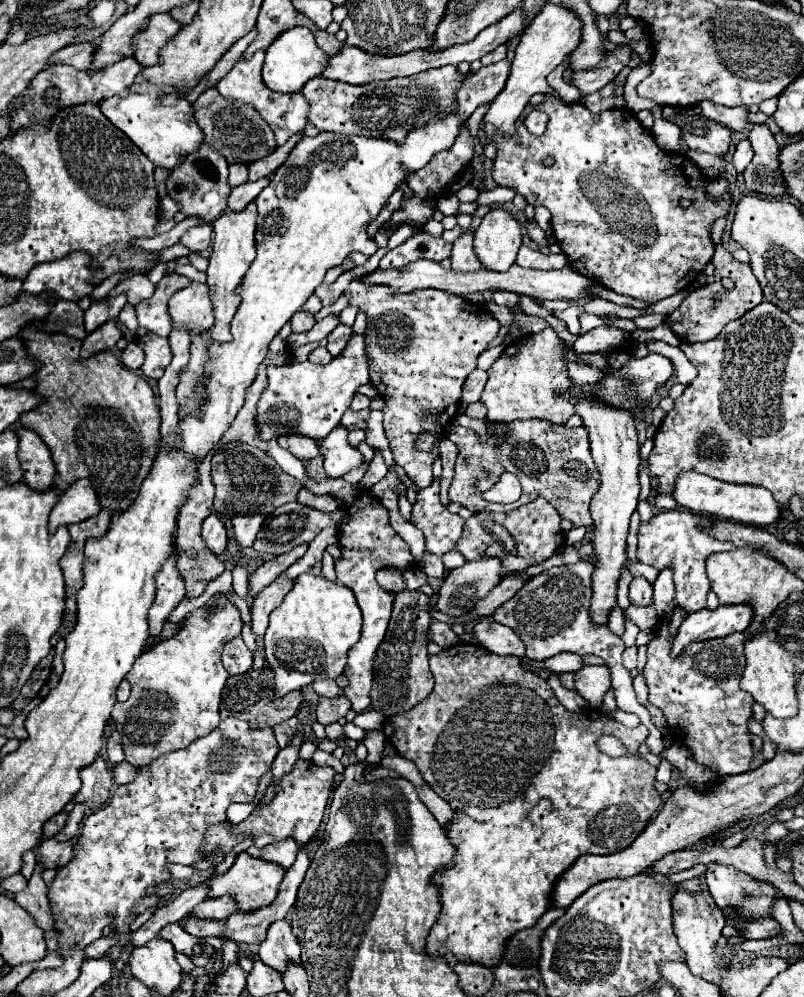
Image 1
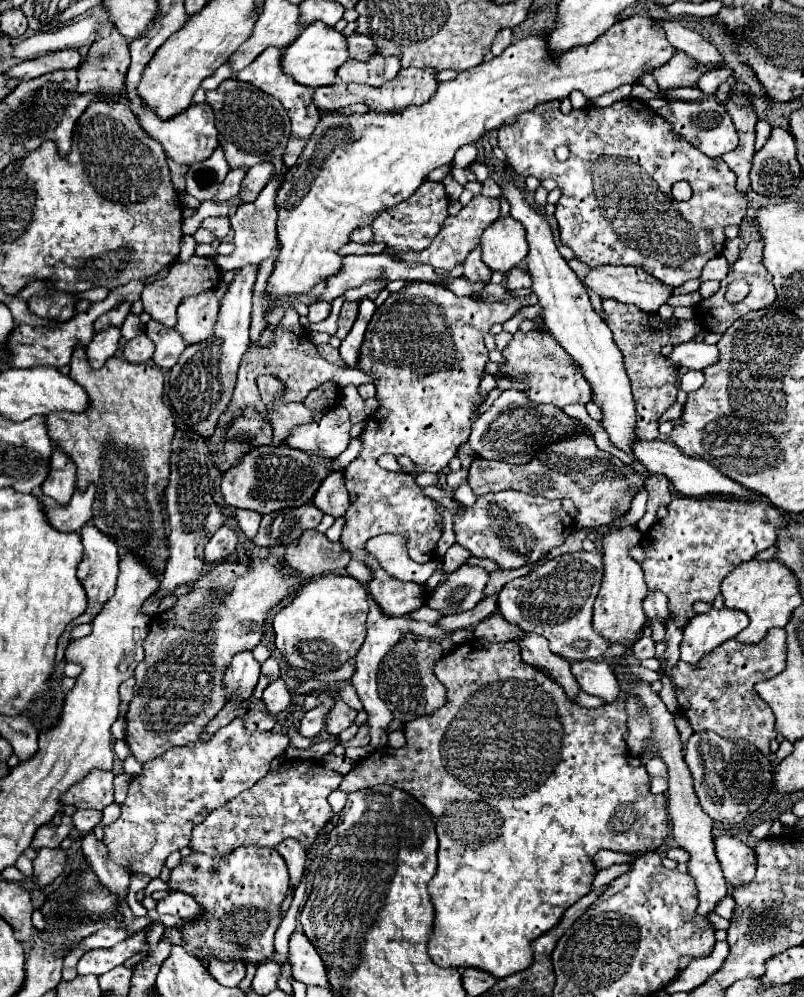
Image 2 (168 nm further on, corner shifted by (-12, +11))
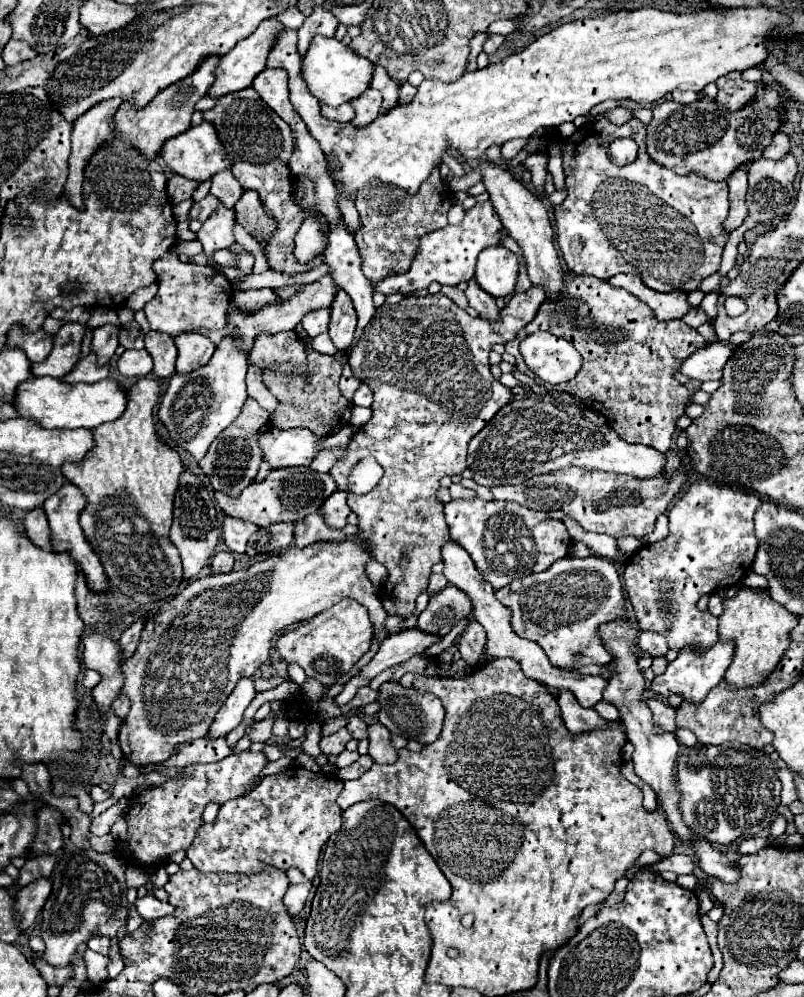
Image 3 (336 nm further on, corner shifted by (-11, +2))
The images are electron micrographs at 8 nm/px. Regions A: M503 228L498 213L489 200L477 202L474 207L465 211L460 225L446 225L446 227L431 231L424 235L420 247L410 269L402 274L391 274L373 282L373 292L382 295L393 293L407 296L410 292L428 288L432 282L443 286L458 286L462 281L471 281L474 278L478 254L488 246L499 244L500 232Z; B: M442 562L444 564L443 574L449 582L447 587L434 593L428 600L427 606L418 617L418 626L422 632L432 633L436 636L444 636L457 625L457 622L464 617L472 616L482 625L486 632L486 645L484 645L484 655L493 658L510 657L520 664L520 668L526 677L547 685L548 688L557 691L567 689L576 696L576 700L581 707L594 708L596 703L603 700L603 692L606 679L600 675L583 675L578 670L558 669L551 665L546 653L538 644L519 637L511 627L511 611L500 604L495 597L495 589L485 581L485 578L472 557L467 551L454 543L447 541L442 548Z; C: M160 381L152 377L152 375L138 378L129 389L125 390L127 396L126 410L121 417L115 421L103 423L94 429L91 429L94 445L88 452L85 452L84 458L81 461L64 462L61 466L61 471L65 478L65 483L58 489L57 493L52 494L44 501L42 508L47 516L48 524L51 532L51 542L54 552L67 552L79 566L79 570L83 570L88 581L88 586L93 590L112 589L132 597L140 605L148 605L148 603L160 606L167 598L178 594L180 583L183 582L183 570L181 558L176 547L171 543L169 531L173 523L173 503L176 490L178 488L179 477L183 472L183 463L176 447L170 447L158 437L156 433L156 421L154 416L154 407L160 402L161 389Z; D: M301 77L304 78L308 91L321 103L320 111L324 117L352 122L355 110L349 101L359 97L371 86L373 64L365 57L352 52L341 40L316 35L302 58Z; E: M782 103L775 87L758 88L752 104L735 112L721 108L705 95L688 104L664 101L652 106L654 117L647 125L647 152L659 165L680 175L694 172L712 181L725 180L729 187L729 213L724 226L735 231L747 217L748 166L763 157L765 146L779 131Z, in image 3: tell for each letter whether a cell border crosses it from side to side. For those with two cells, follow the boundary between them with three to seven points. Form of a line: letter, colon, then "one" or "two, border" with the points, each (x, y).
A: one
B: two, border (449, 584), (451, 583), (459, 587), (470, 598), (472, 614)
C: two, border (65, 480), (84, 495), (86, 504), (79, 512), (78, 522), (102, 565), (110, 587)
D: two, border (348, 102), (343, 102), (337, 106), (330, 106), (324, 102), (321, 104)
E: two, border (749, 163), (743, 162), (725, 179)

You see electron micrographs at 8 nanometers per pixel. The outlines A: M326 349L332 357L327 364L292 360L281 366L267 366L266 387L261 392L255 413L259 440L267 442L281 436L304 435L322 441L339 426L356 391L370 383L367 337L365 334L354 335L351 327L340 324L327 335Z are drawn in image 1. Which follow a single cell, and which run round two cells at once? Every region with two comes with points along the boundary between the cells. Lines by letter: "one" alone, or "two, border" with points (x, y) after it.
A: two, border (352, 334), (344, 349), (332, 358)

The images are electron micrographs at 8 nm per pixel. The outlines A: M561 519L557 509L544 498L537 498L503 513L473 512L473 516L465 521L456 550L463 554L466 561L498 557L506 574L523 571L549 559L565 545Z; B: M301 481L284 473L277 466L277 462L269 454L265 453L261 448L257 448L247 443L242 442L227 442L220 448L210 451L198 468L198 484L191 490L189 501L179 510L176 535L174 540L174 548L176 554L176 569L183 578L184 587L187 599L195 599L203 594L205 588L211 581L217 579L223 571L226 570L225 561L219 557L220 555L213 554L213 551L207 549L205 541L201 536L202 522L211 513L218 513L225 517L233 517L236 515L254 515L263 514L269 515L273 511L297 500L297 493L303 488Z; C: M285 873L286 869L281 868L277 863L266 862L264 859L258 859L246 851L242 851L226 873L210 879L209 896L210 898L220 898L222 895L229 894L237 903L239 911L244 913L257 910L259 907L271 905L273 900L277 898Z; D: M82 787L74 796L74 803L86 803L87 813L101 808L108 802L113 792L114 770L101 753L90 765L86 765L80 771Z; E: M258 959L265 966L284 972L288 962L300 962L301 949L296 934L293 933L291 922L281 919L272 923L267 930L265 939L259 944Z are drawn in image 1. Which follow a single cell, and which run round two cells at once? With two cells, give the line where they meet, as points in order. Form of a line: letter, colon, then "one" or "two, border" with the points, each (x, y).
A: one
B: two, border (214, 450), (210, 459), (209, 473), (214, 487), (214, 511)
C: one
D: one
E: one

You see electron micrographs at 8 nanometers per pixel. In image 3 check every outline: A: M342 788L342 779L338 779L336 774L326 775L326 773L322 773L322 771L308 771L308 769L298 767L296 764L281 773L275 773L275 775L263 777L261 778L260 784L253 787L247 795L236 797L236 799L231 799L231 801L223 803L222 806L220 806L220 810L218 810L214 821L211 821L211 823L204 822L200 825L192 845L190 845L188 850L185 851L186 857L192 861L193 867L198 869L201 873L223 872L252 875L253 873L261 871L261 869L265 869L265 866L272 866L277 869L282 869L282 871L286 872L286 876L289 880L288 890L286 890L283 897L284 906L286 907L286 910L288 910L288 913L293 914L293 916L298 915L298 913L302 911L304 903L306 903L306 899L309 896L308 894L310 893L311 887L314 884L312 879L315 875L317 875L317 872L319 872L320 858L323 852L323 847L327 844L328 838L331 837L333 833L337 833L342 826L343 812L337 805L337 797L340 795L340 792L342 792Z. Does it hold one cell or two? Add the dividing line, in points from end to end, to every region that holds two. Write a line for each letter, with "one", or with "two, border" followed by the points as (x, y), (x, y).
A: two, border (285, 871), (289, 867), (296, 867), (312, 882)

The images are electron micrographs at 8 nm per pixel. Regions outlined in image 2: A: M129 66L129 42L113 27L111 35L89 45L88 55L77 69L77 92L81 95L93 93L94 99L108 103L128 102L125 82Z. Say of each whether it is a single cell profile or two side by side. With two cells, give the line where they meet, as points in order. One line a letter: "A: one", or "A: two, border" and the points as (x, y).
A: one

